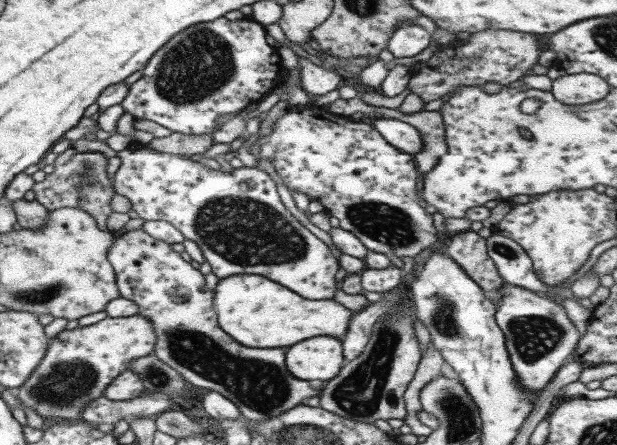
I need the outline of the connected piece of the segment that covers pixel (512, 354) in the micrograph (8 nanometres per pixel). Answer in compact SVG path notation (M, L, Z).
M504 284L499 288L501 300L496 306L496 323L504 332L506 349L510 362L517 373L519 383L523 384L529 391L542 390L557 374L557 371L565 364L567 357L574 353L578 340L582 337L573 322L567 317L565 309L549 298L543 298L527 288L515 286L515 284Z

